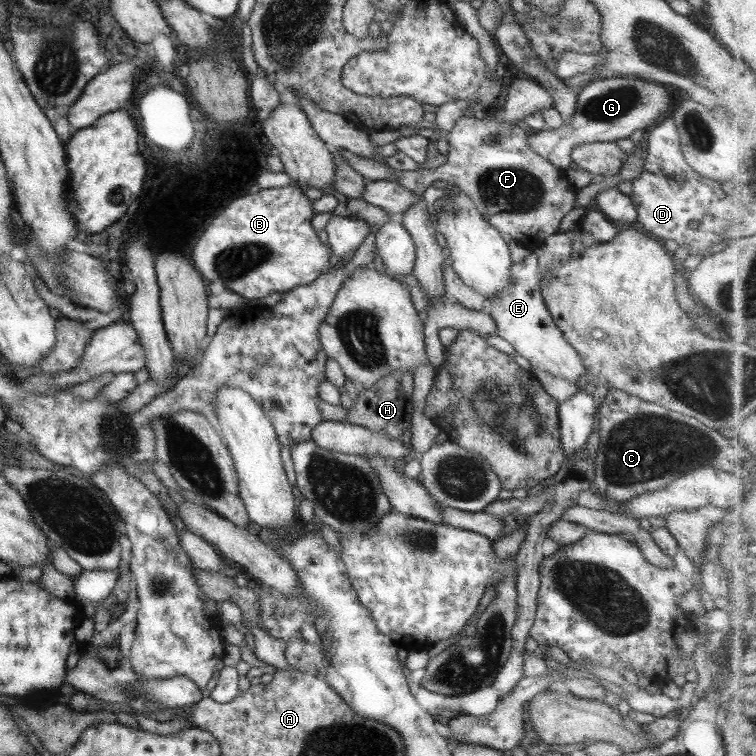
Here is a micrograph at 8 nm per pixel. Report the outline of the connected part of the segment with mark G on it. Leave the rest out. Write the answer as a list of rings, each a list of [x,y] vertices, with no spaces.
[[[635,76],[605,78],[588,82],[576,93],[577,102],[569,122],[559,128],[546,128],[543,131],[531,131],[527,136],[527,145],[538,156],[545,158],[555,168],[569,172],[570,152],[581,143],[617,142],[627,138],[633,130],[643,130],[656,118],[664,117],[669,110],[671,88],[654,81],[646,81]]]

